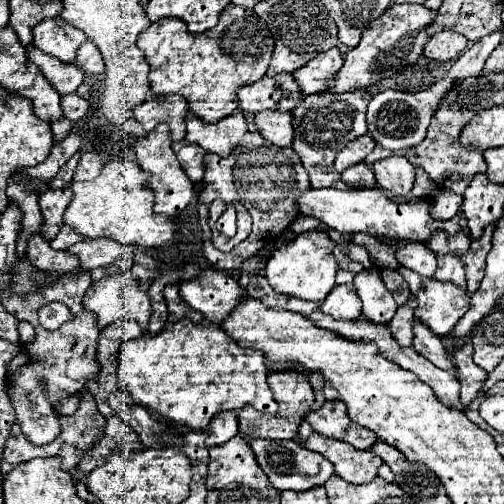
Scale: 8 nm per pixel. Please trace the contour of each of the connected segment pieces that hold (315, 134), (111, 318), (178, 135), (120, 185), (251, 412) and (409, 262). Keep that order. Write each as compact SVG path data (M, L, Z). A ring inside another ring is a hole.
M369 90L345 92L341 96L313 94L313 96L305 96L305 100L293 110L293 128L295 128L293 150L301 156L301 162L309 172L309 180L313 188L327 188L327 186L349 188L341 184L341 174L333 170L333 160L337 156L337 150L341 150L351 140L367 132L365 112L369 100L371 100Z
M121 272L93 284L83 298L83 306L89 312L95 312L99 328L129 316L139 322L143 332L147 332L151 318L149 296L139 290L131 272Z
M149 94L145 104L135 108L135 118L149 132L157 124L167 124L173 134L173 142L185 138L185 116L189 108L181 96L153 96Z
M119 160L119 162L107 162L101 170L101 174L91 180L91 182L71 182L71 190L73 190L73 200L65 210L65 224L69 224L75 232L83 234L85 238L115 238L119 240L123 246L127 244L139 244L139 246L165 246L169 242L173 242L177 228L175 222L171 218L157 218L155 212L151 212L153 208L153 190L145 186L147 176L145 172L135 164L135 162L127 162L127 160Z
M273 372L267 378L269 388L273 388L275 392L275 400L279 404L279 414L263 414L257 412L255 408L243 408L239 412L239 434L245 440L253 440L253 438L269 438L269 440L283 440L283 438L295 438L297 430L301 426L301 420L305 418L305 414L311 410L311 404L315 402L315 394L307 382L305 374L299 372Z
M405 242L397 250L397 260L401 266L411 268L421 276L433 276L437 268L437 256L431 252L427 244L421 242Z

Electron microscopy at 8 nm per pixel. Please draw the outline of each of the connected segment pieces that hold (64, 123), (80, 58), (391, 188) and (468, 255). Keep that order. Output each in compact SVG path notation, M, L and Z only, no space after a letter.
M59 120L59 122L53 122L51 124L51 130L53 130L53 140L55 142L61 142L69 136L69 130L71 130L71 122L69 120Z
M83 42L83 46L77 52L75 64L85 72L85 74L101 74L103 72L103 58L101 52L95 48L93 42Z
M393 154L385 160L377 160L373 164L373 170L379 188L391 192L393 196L407 196L411 192L415 180L415 168L405 156Z
M489 224L483 230L481 238L471 242L469 252L465 252L461 256L461 262L465 264L465 272L467 272L467 292L475 292L479 288L479 282L481 282L483 272L485 272L485 256L489 252L493 230L495 230L495 224Z

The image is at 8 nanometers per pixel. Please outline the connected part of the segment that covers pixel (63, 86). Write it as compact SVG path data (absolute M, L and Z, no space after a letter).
M33 46L33 52L27 52L27 56L29 56L29 60L33 60L33 64L39 66L43 76L51 82L51 86L61 96L73 94L85 78L85 74L75 64L65 64L59 58L53 58L35 46Z

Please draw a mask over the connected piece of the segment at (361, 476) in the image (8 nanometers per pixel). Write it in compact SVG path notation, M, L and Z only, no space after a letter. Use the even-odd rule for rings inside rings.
M315 432L301 444L331 460L335 466L335 474L353 484L371 482L377 476L379 466L383 464L383 460L379 456L373 456L371 450L357 450L343 440L325 438Z

